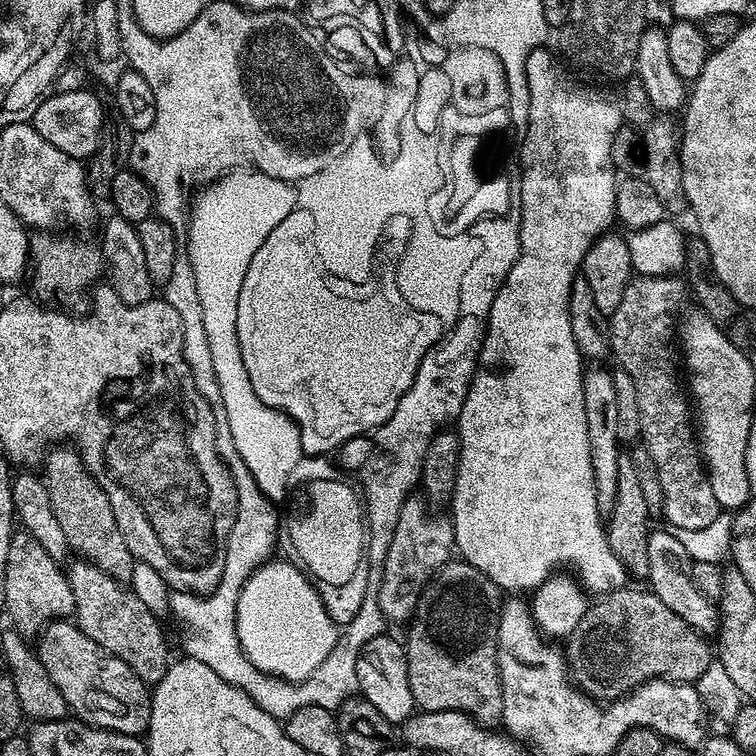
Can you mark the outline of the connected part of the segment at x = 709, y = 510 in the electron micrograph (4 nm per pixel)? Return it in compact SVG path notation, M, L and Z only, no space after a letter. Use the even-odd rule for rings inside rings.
M675 275L670 276L636 276L628 281L626 290L622 294L622 302L618 302L618 310L610 318L608 339L610 352L616 356L616 364L630 378L634 378L634 390L638 393L638 418L642 418L640 440L646 450L650 452L657 467L658 478L662 484L662 498L664 499L663 519L668 519L671 527L682 527L685 530L706 529L714 518L722 511L718 498L714 498L714 490L710 490L708 474L700 458L697 437L694 435L694 416L690 411L689 401L686 399L682 380L676 377L678 356L672 353L674 348L674 324L672 315L680 308L684 296L686 300L686 284L683 279Z

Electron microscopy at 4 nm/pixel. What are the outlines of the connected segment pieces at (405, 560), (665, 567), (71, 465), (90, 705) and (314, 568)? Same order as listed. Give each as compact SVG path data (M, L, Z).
M413 494L402 506L402 514L398 514L398 526L394 526L394 538L390 538L390 550L386 550L386 562L375 593L389 625L411 621L428 581L453 555L456 535L451 519L431 507L435 508L423 495Z
M652 530L648 534L646 554L650 554L650 566L646 580L647 583L652 583L649 584L651 592L663 604L670 606L670 610L674 610L674 614L678 614L678 618L682 618L682 622L686 622L701 636L711 637L711 632L713 635L720 627L720 613L717 605L705 598L702 590L698 590L698 586L694 586L690 559L685 547L674 538L669 530L663 530L663 532Z
M53 447L42 461L43 468L42 479L50 494L54 514L66 533L69 549L77 557L89 562L131 561L132 555L126 546L126 538L122 538L122 530L118 530L118 522L114 522L114 506L110 506L106 490L102 490L102 486L98 486L95 478L88 473L84 459L75 447Z
M61 618L53 620L44 626L36 642L36 653L39 660L46 667L51 681L58 687L67 702L69 711L77 718L93 728L109 729L112 732L127 736L145 735L150 720L152 698L149 685L142 682L130 666L120 658L115 658L109 651L104 650L86 633L70 620Z
M317 459L316 469L297 486L288 517L282 520L282 532L288 535L295 559L313 581L344 588L366 560L366 512L359 493L340 481L335 466L326 461Z

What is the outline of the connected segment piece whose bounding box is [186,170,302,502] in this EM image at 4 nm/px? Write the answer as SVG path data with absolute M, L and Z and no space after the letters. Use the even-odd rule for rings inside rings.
M233 170L221 176L219 180L209 183L201 192L204 193L197 200L195 197L190 208L186 233L186 239L188 239L186 251L190 258L190 266L194 266L194 283L198 286L198 302L202 302L202 323L206 326L206 342L210 342L210 358L214 358L214 378L218 378L218 390L222 390L222 406L226 406L226 423L230 426L230 438L234 438L234 450L238 450L238 458L242 458L242 462L246 464L246 470L250 470L250 474L264 499L279 502L284 496L284 487L287 486L292 471L299 466L300 460L302 461L300 432L293 420L288 419L277 408L266 406L262 402L260 393L254 390L254 386L250 386L250 374L246 371L246 362L242 362L242 346L238 346L238 294L242 294L242 282L246 282L246 270L250 270L250 262L254 262L254 254L258 254L258 246L262 246L262 242L266 242L270 230L274 230L274 226L278 226L278 222L282 222L282 218L286 218L286 214L290 214L296 209L296 191L293 185L287 184L276 176L269 176L267 172Z

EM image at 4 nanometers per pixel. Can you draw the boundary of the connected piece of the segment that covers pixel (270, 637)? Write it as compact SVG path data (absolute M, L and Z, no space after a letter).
M276 559L256 569L242 586L236 607L236 633L248 661L265 676L301 684L334 650L338 624L336 628L323 598L316 593L317 585L295 563Z

